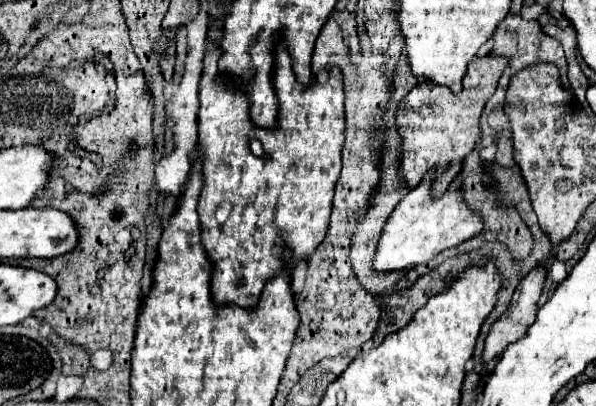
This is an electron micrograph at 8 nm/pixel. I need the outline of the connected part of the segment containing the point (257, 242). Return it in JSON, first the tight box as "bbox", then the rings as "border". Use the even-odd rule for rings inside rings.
{"bbox":[198,21,344,309],"border":[[[214,21],[208,29],[208,37],[206,37],[206,55],[204,55],[204,73],[202,73],[202,83],[200,83],[200,115],[198,115],[198,151],[200,151],[200,161],[202,161],[202,191],[200,191],[200,199],[198,199],[198,217],[200,217],[200,229],[202,229],[202,245],[212,261],[212,279],[210,279],[210,291],[212,291],[212,299],[220,305],[232,303],[244,309],[252,309],[258,305],[260,293],[266,285],[266,281],[278,277],[280,273],[288,273],[292,277],[292,269],[296,267],[296,263],[304,257],[310,257],[316,247],[322,243],[322,239],[326,237],[328,231],[328,223],[330,223],[330,211],[332,211],[332,197],[334,197],[334,185],[340,177],[340,151],[344,145],[344,85],[342,85],[342,73],[340,69],[330,69],[330,79],[324,85],[318,85],[316,81],[312,81],[310,87],[302,87],[298,85],[294,71],[292,71],[292,59],[288,57],[288,51],[284,45],[276,45],[276,63],[274,63],[274,87],[278,93],[278,101],[280,101],[280,117],[278,117],[278,129],[276,131],[268,131],[268,129],[258,129],[254,125],[250,125],[248,119],[248,99],[246,95],[236,95],[236,91],[224,89],[216,85],[216,75],[218,75],[218,57],[222,57],[222,51],[218,49],[218,39],[222,37],[222,21]],[[250,139],[264,139],[264,151],[272,157],[272,159],[260,159],[256,155],[250,153]],[[222,201],[228,201],[232,205],[230,215],[224,223],[216,221],[216,209],[220,207]],[[282,249],[290,249],[292,251],[292,261],[282,261]]]}

